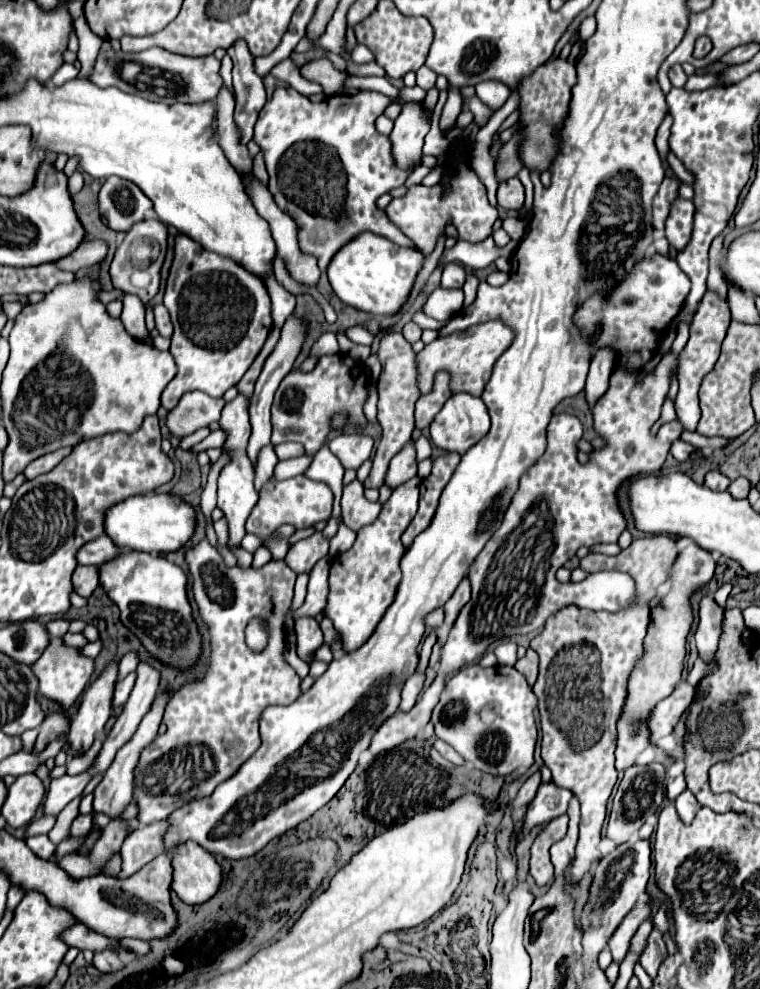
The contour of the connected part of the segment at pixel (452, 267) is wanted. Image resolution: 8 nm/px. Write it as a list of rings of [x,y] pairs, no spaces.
[[[448,264],[442,272],[442,288],[462,288],[466,280],[466,272],[460,264]]]

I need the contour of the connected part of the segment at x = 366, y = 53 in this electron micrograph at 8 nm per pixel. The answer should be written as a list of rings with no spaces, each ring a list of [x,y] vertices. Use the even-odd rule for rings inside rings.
[[[356,44],[356,48],[352,50],[352,60],[354,60],[356,64],[372,62],[372,52],[370,52],[364,44]]]

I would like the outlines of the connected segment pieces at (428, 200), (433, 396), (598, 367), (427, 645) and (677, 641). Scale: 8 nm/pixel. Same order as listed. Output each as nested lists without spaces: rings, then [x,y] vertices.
[[[456,152],[452,160],[454,174],[450,178],[448,186],[412,186],[404,198],[394,198],[390,206],[386,208],[388,218],[424,252],[430,254],[436,246],[438,236],[444,232],[444,226],[448,220],[452,220],[454,228],[458,230],[458,240],[466,242],[482,242],[492,234],[492,224],[498,218],[498,210],[490,206],[486,198],[486,188],[480,182],[480,178],[474,174],[474,170],[464,162],[466,154]]]
[[[440,372],[436,376],[436,382],[434,382],[434,390],[426,396],[420,396],[418,402],[416,402],[416,428],[424,430],[430,426],[430,422],[434,420],[434,416],[442,410],[444,402],[452,396],[450,392],[450,386],[448,386],[448,374]]]
[[[602,348],[600,352],[596,352],[596,356],[590,362],[590,372],[586,378],[586,402],[590,408],[594,408],[596,400],[600,396],[604,396],[604,392],[608,390],[608,380],[612,374],[614,366],[614,354],[610,348]]]
[[[434,628],[430,634],[425,638],[425,641],[422,645],[422,649],[420,651],[420,670],[424,672],[426,670],[426,666],[429,665],[429,658],[432,652],[432,648],[437,639],[437,628]]]
[[[694,542],[684,546],[670,570],[672,586],[666,596],[660,598],[660,604],[652,610],[648,634],[644,638],[644,660],[636,664],[636,672],[628,676],[628,700],[624,702],[624,716],[620,716],[618,726],[618,746],[616,746],[616,770],[622,772],[634,764],[640,752],[644,752],[650,746],[648,736],[648,712],[656,708],[664,696],[670,696],[676,684],[680,682],[682,674],[682,662],[686,656],[686,636],[692,626],[692,604],[690,598],[696,590],[704,588],[712,576],[714,576],[714,560],[710,552],[702,550]]]

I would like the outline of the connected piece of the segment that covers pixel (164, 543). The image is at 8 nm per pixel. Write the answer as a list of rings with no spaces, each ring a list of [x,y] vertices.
[[[136,494],[104,512],[104,532],[108,538],[112,538],[112,542],[116,542],[116,546],[150,554],[178,550],[192,536],[194,524],[194,508],[174,494]]]

